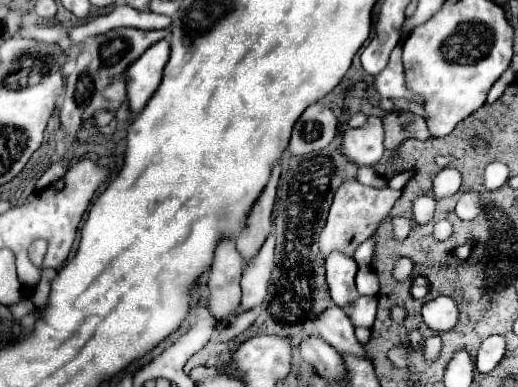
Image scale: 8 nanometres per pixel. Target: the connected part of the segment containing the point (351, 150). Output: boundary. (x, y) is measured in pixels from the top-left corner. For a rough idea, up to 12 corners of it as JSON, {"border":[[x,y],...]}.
{"border":[[369,116],[343,132],[343,154],[353,164],[381,160],[383,124]]}

